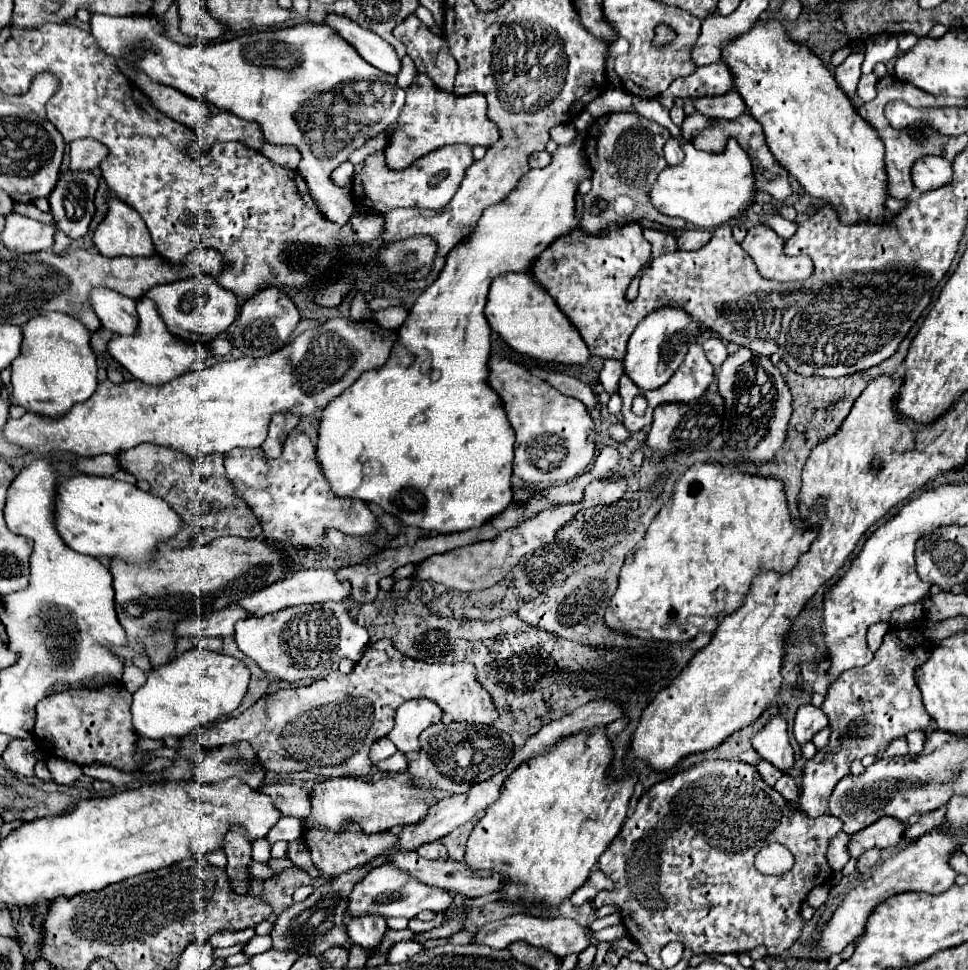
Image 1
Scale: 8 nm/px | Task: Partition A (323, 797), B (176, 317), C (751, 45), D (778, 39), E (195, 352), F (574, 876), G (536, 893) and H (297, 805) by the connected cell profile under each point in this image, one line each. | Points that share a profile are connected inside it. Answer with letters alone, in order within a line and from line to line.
A
B
C D
E
F G
H

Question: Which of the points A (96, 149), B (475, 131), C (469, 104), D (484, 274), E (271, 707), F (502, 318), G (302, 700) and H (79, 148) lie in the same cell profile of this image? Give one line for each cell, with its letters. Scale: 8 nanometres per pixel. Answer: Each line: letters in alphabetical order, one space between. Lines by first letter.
A H
B C
D
E G
F

